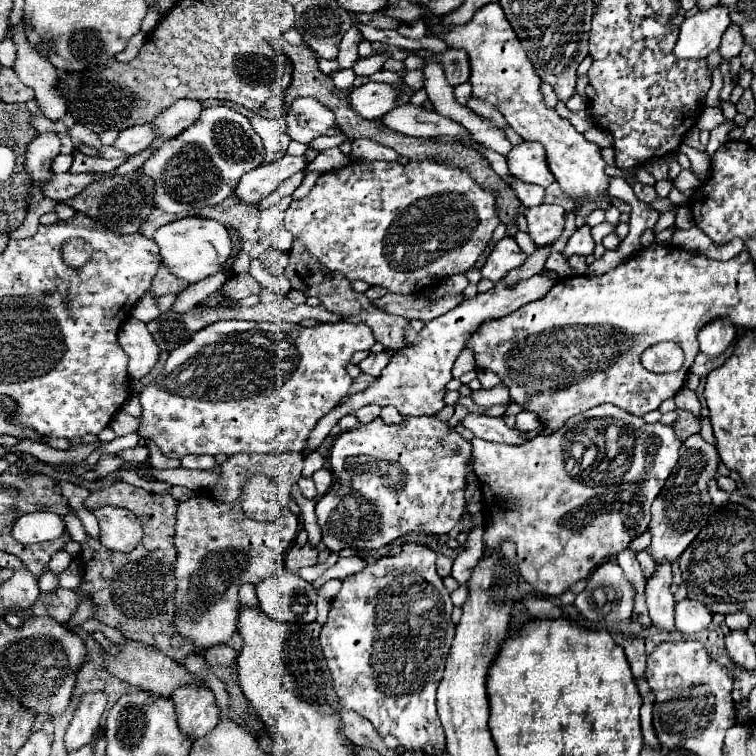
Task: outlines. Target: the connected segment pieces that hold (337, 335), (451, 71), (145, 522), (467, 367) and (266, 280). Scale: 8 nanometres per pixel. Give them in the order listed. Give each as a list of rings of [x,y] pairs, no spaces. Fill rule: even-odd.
[[[220,320],[198,330],[184,346],[170,352],[164,370],[140,392],[142,420],[138,436],[152,440],[164,456],[186,454],[270,454],[280,450],[306,448],[306,440],[318,420],[326,416],[346,394],[352,378],[346,372],[356,350],[372,348],[376,338],[366,324],[338,322],[302,328],[288,322]]]
[[[448,48],[446,52],[432,52],[432,50],[424,50],[424,58],[432,58],[436,60],[446,74],[446,80],[452,86],[458,86],[462,82],[468,82],[470,78],[470,62],[468,62],[468,54],[460,48]]]
[[[116,480],[114,484],[94,490],[86,498],[86,508],[102,508],[102,506],[122,506],[136,514],[136,518],[142,522],[144,538],[132,550],[130,554],[116,554],[112,550],[106,550],[98,538],[86,538],[82,542],[84,552],[84,576],[82,584],[74,590],[76,604],[72,604],[72,590],[58,588],[52,594],[44,594],[36,600],[30,614],[32,616],[50,616],[64,624],[72,618],[82,598],[90,594],[90,600],[94,602],[94,620],[100,620],[102,624],[120,630],[130,640],[140,640],[148,646],[158,648],[166,656],[174,658],[176,662],[182,662],[182,658],[190,652],[194,652],[194,644],[180,636],[174,626],[176,616],[176,582],[174,582],[174,562],[176,562],[176,550],[174,550],[174,514],[176,514],[176,500],[170,494],[152,494],[142,488],[130,486],[122,480]]]
[[[462,350],[460,356],[458,356],[458,360],[454,362],[452,374],[454,374],[454,378],[460,378],[462,374],[466,374],[467,372],[470,372],[470,370],[474,370],[474,368],[476,368],[474,356],[472,356],[468,350]]]
[[[251,259],[250,274],[265,288],[273,288],[277,279],[262,267],[258,259]]]

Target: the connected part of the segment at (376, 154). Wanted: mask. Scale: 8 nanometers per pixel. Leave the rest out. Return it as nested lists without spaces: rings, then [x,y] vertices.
[[[360,138],[360,140],[352,140],[352,152],[350,152],[350,160],[366,160],[366,162],[374,162],[374,160],[396,160],[398,154],[384,146],[378,144],[374,140],[368,138]]]

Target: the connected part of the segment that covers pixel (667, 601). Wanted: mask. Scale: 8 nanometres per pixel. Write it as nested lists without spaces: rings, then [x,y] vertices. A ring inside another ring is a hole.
[[[662,560],[656,566],[656,572],[646,584],[646,604],[650,620],[656,628],[672,630],[674,628],[674,596],[670,592],[672,584],[672,562]]]

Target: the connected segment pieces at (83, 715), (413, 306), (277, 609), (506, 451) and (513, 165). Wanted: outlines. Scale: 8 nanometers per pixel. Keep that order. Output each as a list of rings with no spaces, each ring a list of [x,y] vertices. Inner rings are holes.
[[[88,692],[80,698],[74,718],[66,730],[66,750],[78,750],[88,744],[100,726],[100,716],[106,708],[108,696],[104,692]]]
[[[386,294],[378,300],[374,300],[372,304],[388,314],[396,314],[410,320],[422,320],[422,322],[430,322],[446,312],[450,312],[452,308],[456,308],[460,302],[464,300],[464,294],[446,294],[440,300],[430,300],[422,294],[418,296],[404,296],[404,294]]]
[[[294,572],[262,580],[256,586],[260,610],[274,622],[314,622],[316,590]]]
[[[600,404],[596,408],[586,410],[586,414],[578,414],[574,418],[570,418],[564,428],[560,428],[556,434],[552,436],[534,436],[530,442],[526,442],[526,446],[506,446],[506,444],[494,444],[494,442],[486,442],[482,438],[474,438],[472,440],[472,448],[474,448],[474,472],[478,476],[478,482],[482,486],[482,494],[484,494],[484,506],[488,506],[488,512],[492,512],[494,516],[490,516],[490,526],[484,530],[484,546],[486,548],[498,548],[502,540],[512,540],[518,548],[518,560],[520,560],[520,574],[524,576],[524,580],[538,592],[546,594],[546,596],[560,596],[562,592],[566,592],[572,584],[588,578],[588,574],[600,566],[602,562],[618,556],[622,550],[628,548],[630,540],[640,536],[648,524],[650,524],[650,506],[656,500],[656,496],[660,494],[662,486],[666,484],[666,478],[670,476],[670,472],[674,470],[676,462],[678,462],[678,450],[682,446],[682,440],[676,436],[674,428],[668,424],[648,424],[644,422],[644,418],[632,416],[626,410],[614,406],[614,404]],[[606,482],[614,488],[614,486],[634,486],[636,494],[634,496],[604,496],[606,492]]]
[[[520,142],[512,146],[512,150],[506,154],[506,160],[510,164],[510,172],[522,182],[532,182],[544,188],[554,182],[554,176],[546,164],[544,150],[538,142]]]

